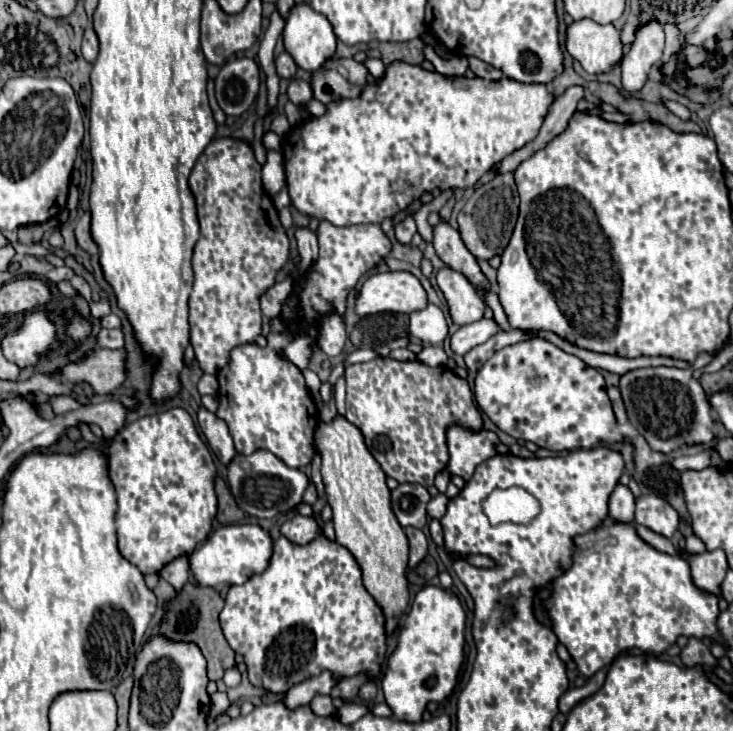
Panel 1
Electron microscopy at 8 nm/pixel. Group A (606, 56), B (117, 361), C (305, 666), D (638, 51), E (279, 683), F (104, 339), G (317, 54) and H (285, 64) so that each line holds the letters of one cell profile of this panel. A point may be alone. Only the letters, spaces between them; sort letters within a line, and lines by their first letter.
A
B
C E
D
F
G
H

